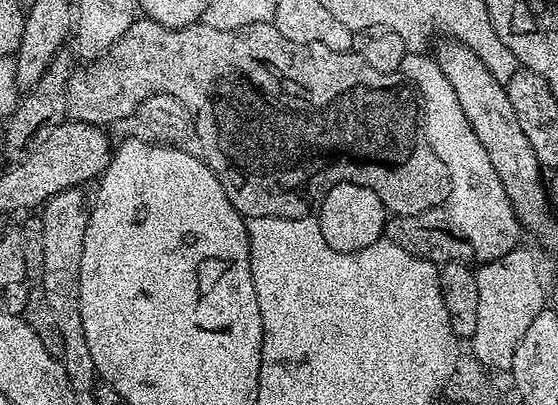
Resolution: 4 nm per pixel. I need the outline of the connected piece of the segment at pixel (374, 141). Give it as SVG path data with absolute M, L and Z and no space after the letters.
M138 16L128 28L128 32L124 32L124 36L120 36L120 40L116 40L116 44L112 44L112 48L108 48L105 54L93 59L91 66L94 66L91 70L75 69L71 73L70 83L66 86L66 109L73 121L87 122L89 126L106 128L109 127L109 122L118 122L121 118L129 119L135 108L148 96L153 94L176 96L180 104L184 104L184 108L188 108L188 112L192 115L193 137L195 139L198 137L202 141L202 150L200 149L202 161L214 173L216 180L220 180L228 200L232 200L232 204L245 219L260 216L307 217L321 203L322 197L341 182L372 188L372 192L380 196L387 211L394 216L416 216L420 212L445 207L450 195L448 168L444 168L440 156L432 152L432 148L420 133L420 103L414 87L402 77L401 73L376 72L372 64L364 64L362 57L350 50L332 52L332 48L324 44L296 44L286 39L285 36L280 36L273 21L248 24L244 28L232 28L231 30L217 30L201 24L185 26L177 30L168 28L159 22L153 22L148 17Z

